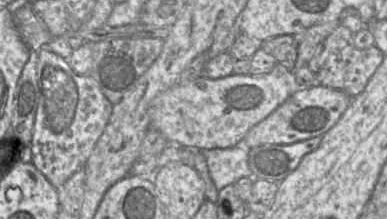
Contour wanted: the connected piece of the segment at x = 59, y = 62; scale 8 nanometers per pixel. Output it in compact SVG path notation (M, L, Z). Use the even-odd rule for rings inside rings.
M48 49L38 51L37 81L40 98L30 143L31 162L57 189L86 163L113 104L89 76L76 74L67 59Z

